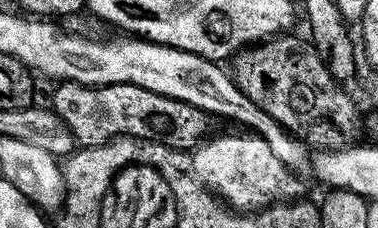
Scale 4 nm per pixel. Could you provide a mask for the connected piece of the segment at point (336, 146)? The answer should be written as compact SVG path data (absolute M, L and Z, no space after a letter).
M277 36L275 38L267 39L259 44L253 44L237 53L234 58L236 62L236 70L234 69L234 77L236 79L236 87L243 92L250 100L254 100L254 104L258 104L258 108L262 108L270 116L274 116L274 120L289 134L300 139L304 143L305 147L315 148L317 151L330 151L330 150L342 150L349 144L355 143L356 138L356 106L352 103L350 95L344 91L345 87L341 83L337 82L333 78L332 73L326 68L326 64L320 59L320 54L317 52L316 47L304 42L300 38L288 38L292 36Z

